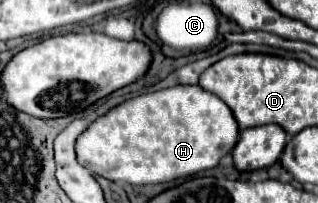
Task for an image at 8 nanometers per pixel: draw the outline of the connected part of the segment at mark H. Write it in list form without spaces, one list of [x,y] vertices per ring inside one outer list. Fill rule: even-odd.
[[[175,85],[119,103],[95,119],[77,139],[77,161],[93,175],[131,185],[165,183],[211,169],[239,137],[231,109],[199,85]]]

